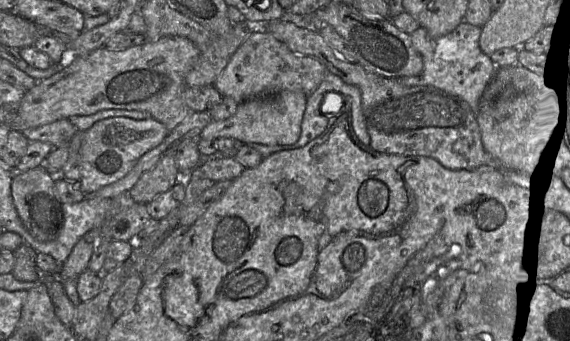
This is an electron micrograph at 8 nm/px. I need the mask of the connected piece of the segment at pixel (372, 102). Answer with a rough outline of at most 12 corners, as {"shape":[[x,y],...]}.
{"shape":[[264,26],[360,89],[369,146],[451,170],[507,169],[475,113],[432,86],[349,63],[318,31]]}

